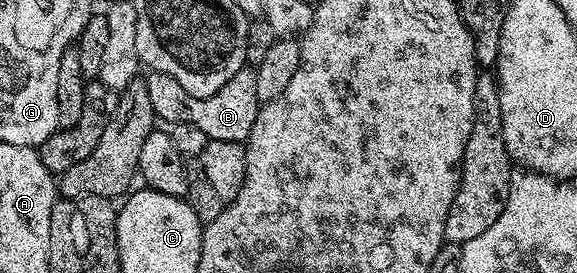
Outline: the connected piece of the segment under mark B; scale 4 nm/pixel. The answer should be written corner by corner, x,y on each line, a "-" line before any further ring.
243,68
219,88
206,98
196,98
191,96
175,80
166,74
150,73
144,79
147,88
147,96
151,96
151,108
158,119
161,118
165,124
182,122
183,124
195,124
195,128
201,129
209,140
231,140
244,144
251,136
251,128
255,128
257,113
261,111
263,103
258,96
256,87
256,69

